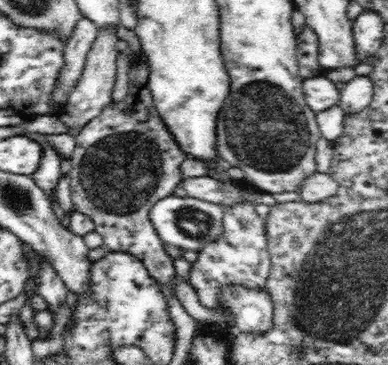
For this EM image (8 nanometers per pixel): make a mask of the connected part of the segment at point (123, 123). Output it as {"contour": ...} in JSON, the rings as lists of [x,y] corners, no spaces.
{"contour":[[[143,50],[138,54],[136,63],[131,63],[129,60],[128,75],[129,87],[125,98],[120,102],[111,101],[103,108],[102,114],[90,120],[76,136],[76,145],[70,157],[71,199],[75,210],[93,219],[95,232],[101,236],[104,245],[110,251],[126,252],[136,256],[143,262],[155,281],[167,286],[173,295],[176,295],[174,281],[177,273],[173,265],[174,259],[165,251],[165,243],[159,238],[149,219],[149,210],[157,200],[171,196],[175,188],[181,185],[185,177],[181,172],[181,164],[189,156],[175,142],[175,137],[167,131],[163,119],[159,118],[159,111],[155,110],[155,103],[147,86],[150,76],[149,63],[147,63],[147,53]]]}

